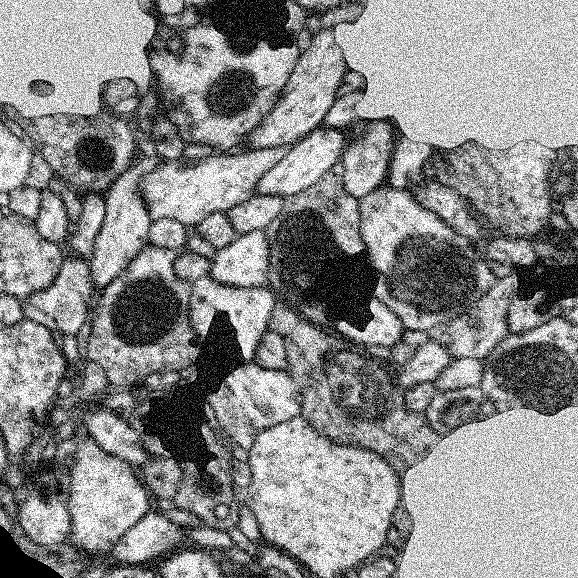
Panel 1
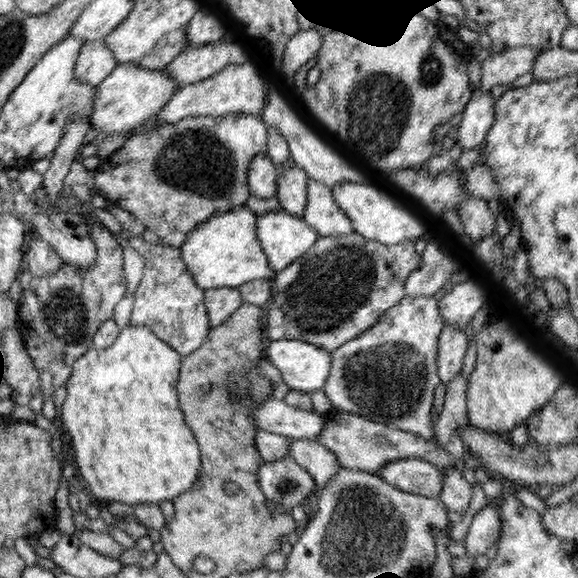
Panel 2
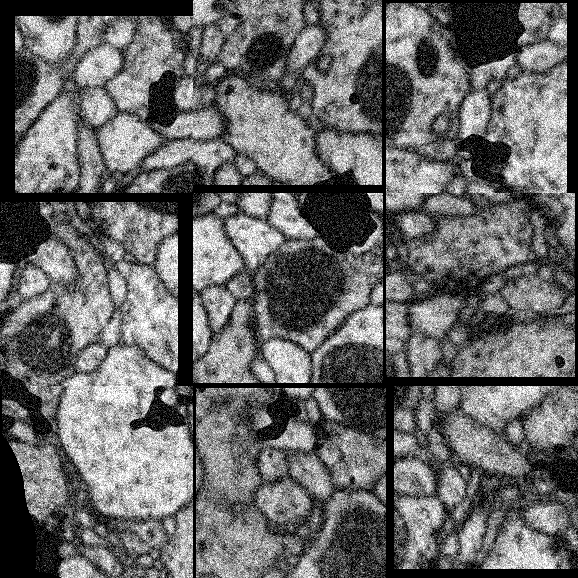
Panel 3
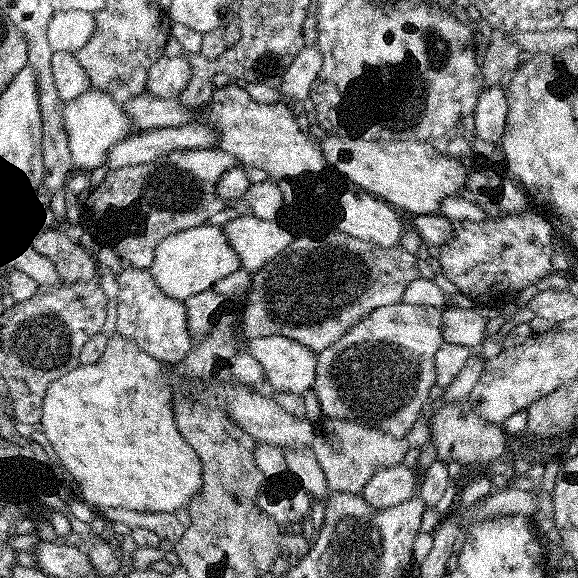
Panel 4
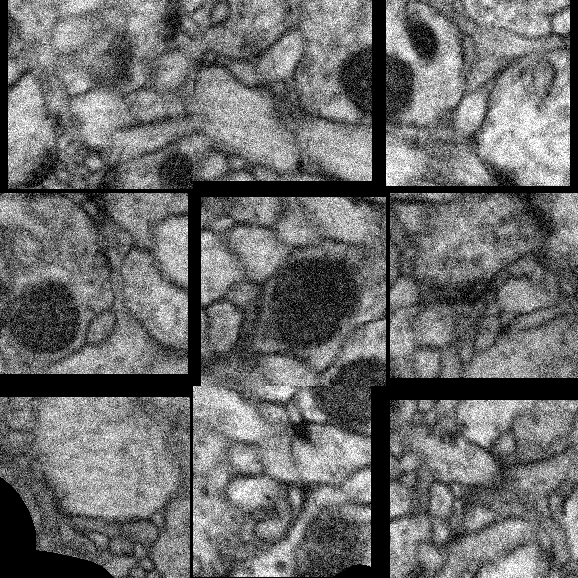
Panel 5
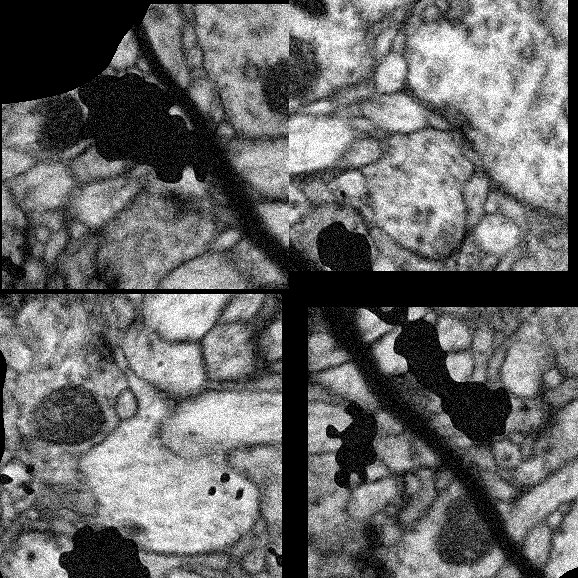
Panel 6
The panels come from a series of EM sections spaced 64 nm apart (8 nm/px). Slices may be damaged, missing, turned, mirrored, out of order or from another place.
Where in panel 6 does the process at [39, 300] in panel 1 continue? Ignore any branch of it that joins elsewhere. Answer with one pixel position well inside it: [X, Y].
[46, 186]

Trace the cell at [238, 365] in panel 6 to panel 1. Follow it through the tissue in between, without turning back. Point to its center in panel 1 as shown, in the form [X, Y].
[272, 353]

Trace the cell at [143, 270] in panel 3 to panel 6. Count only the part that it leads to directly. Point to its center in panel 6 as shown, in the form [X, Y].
[178, 368]

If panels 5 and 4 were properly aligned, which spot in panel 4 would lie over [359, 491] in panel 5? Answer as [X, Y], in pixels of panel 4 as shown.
[372, 497]

